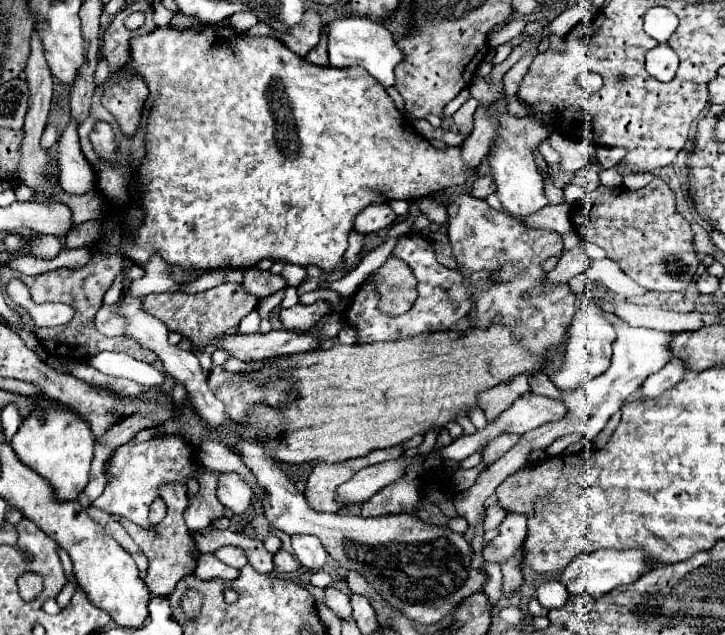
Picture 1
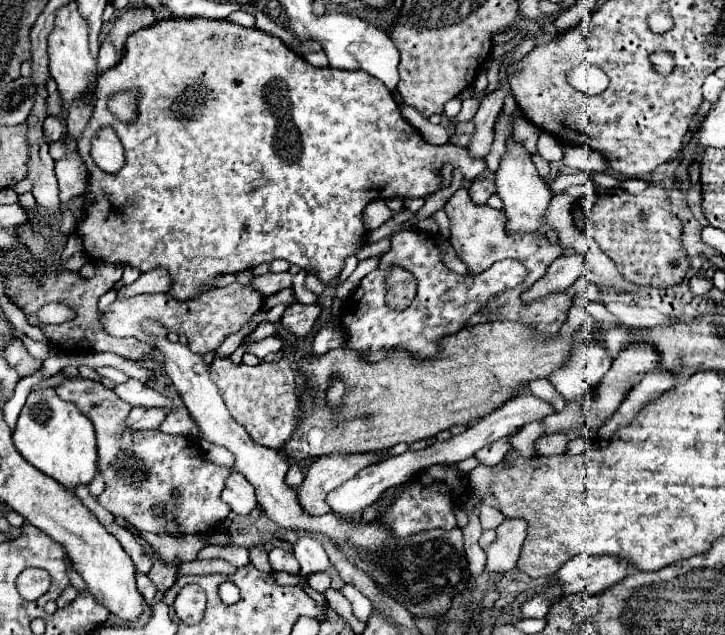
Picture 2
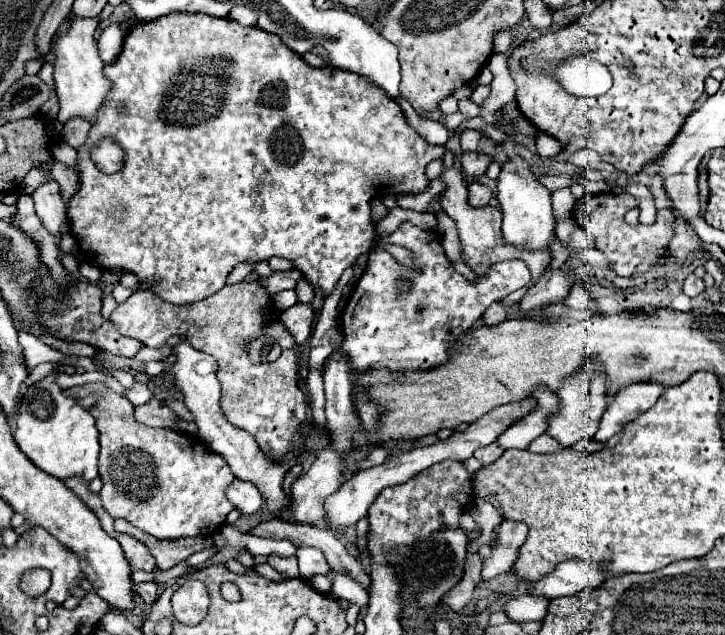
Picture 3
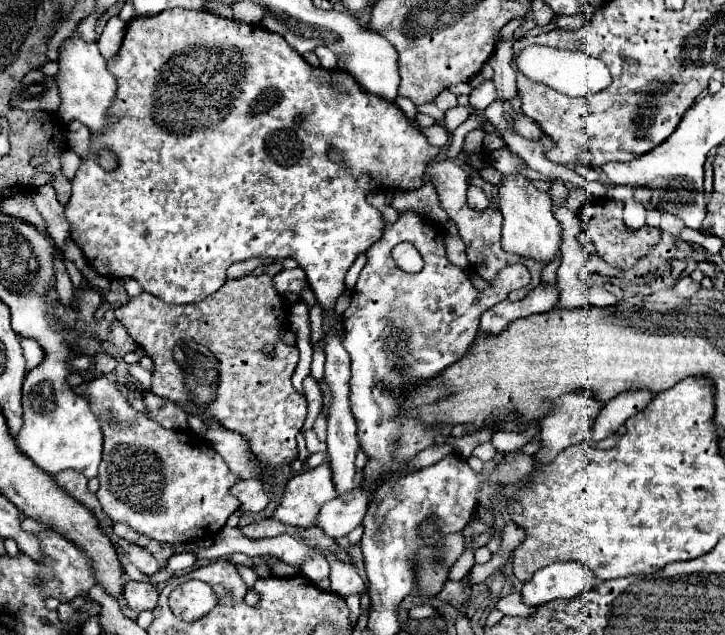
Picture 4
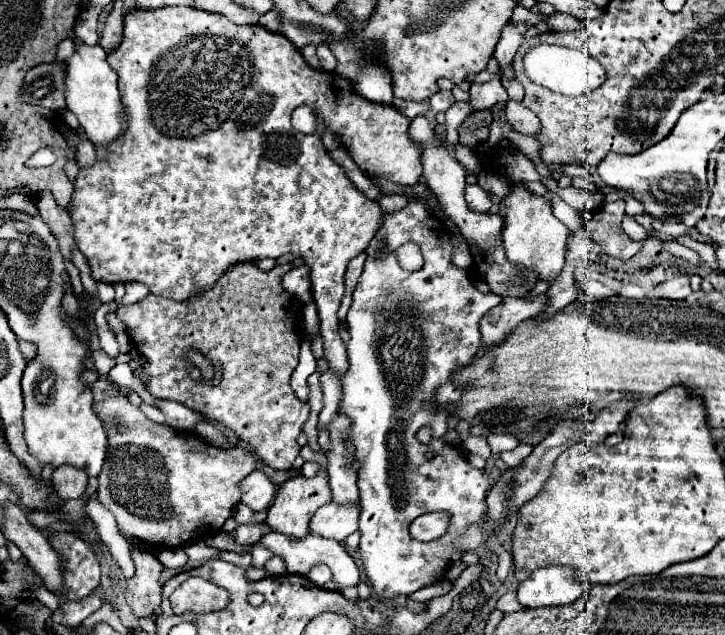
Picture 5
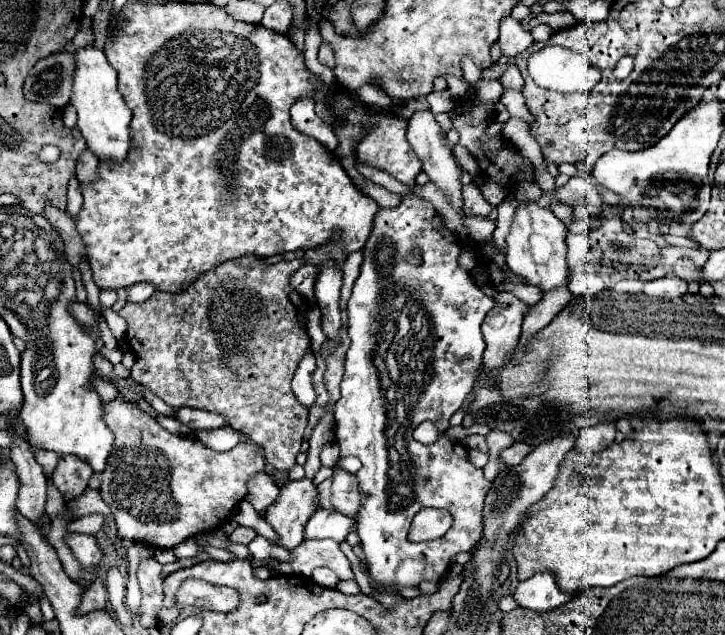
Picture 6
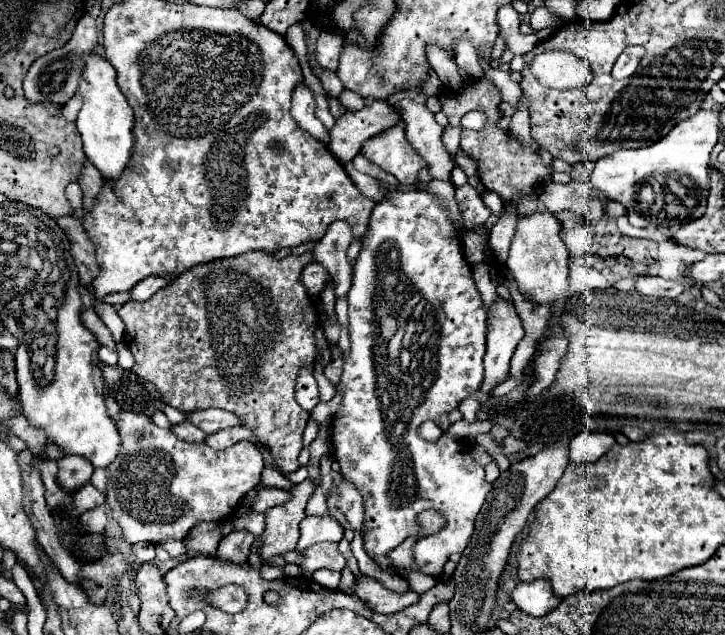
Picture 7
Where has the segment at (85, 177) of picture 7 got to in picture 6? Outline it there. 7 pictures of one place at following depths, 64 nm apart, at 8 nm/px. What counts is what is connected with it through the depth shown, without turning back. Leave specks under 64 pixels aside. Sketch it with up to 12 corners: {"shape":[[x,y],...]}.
{"shape":[[86,148],[76,164],[76,178],[92,182],[98,168],[96,156]]}

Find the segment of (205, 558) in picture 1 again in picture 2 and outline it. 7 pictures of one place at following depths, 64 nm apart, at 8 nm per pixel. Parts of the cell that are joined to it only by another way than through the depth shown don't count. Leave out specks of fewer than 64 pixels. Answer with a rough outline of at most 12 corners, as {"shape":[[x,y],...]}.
{"shape":[[224,560],[184,562],[180,574],[234,574]]}

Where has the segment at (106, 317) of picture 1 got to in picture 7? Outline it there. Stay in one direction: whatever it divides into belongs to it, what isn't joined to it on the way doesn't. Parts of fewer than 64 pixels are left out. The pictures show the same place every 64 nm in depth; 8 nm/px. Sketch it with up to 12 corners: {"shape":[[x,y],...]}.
{"shape":[[312,254],[214,260],[120,318],[176,410],[300,468]]}

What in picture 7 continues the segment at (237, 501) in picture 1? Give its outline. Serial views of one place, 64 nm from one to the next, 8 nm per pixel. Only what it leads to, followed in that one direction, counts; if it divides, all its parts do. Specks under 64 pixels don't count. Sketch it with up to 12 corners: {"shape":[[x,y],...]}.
{"shape":[[258,486],[252,502],[254,512],[266,512],[284,504],[284,490]]}

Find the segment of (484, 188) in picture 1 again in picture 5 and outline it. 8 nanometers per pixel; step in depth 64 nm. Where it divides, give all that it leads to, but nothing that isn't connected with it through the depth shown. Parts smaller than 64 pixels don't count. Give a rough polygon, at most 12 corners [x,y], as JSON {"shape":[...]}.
{"shape":[[478,184],[466,186],[466,202],[474,212],[488,212],[488,192]]}

